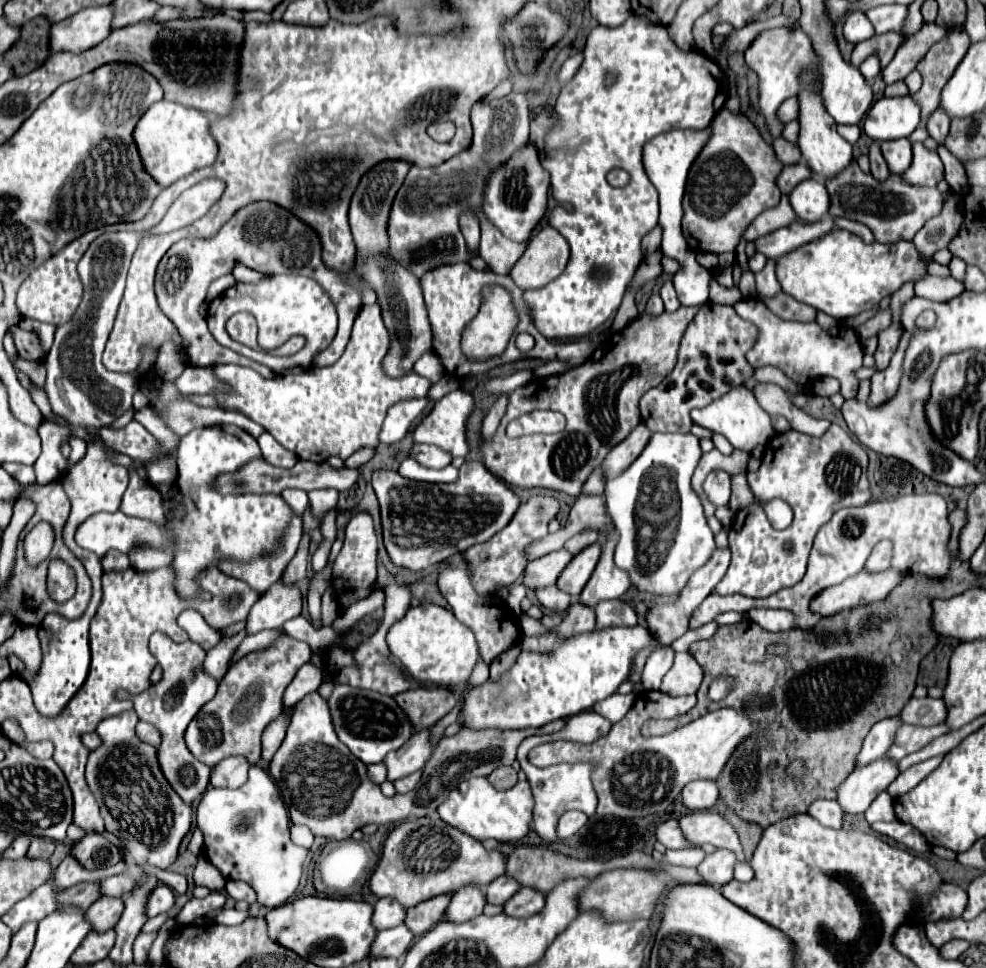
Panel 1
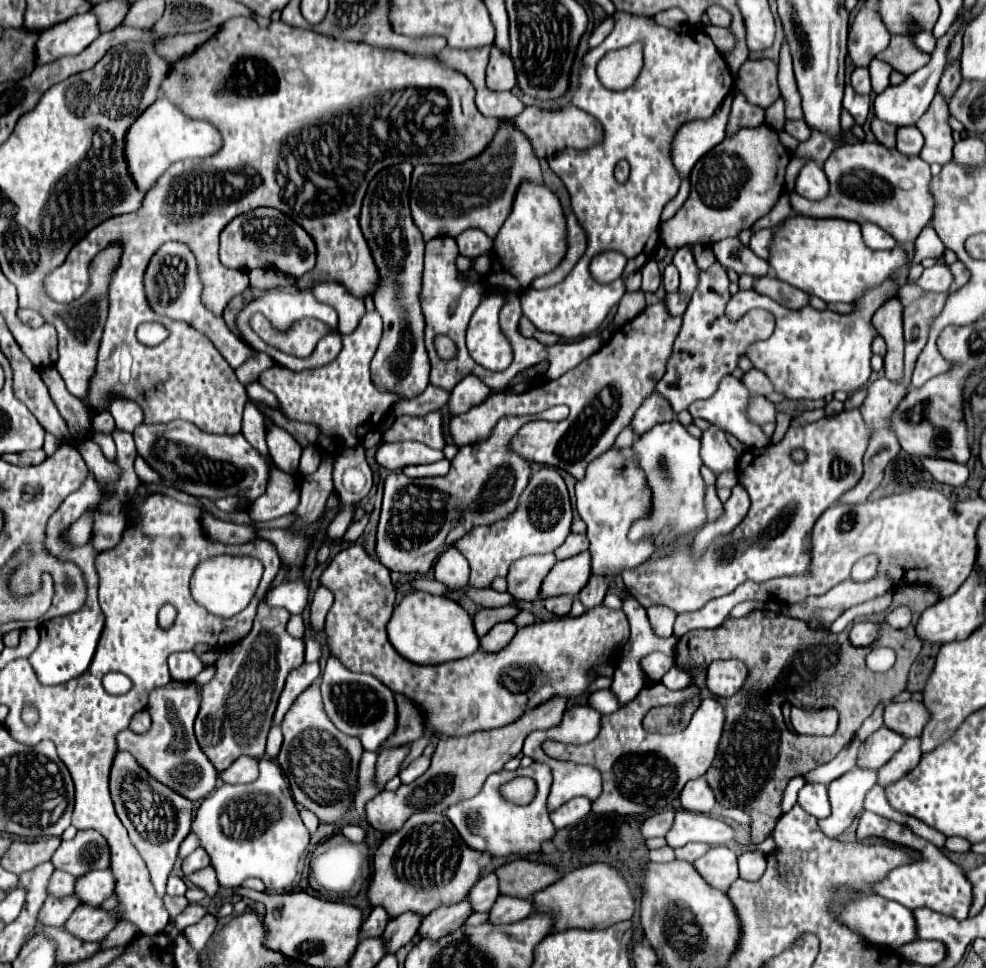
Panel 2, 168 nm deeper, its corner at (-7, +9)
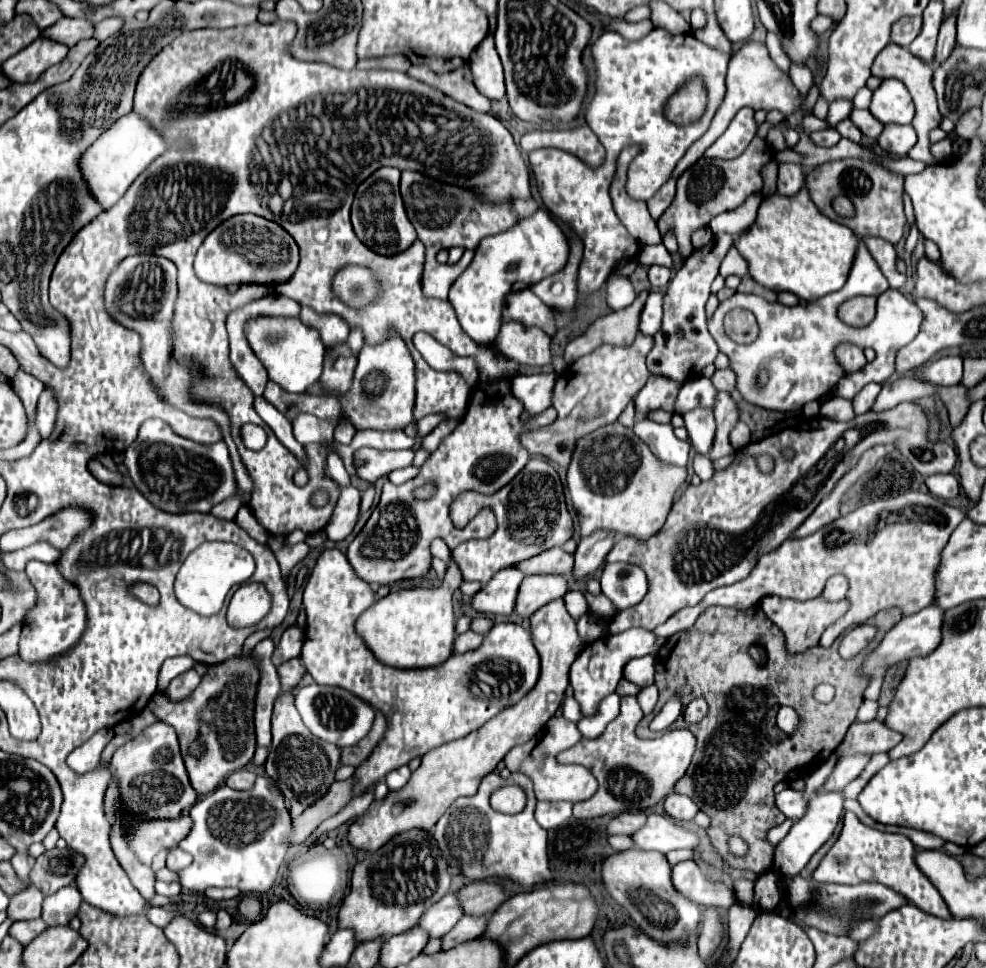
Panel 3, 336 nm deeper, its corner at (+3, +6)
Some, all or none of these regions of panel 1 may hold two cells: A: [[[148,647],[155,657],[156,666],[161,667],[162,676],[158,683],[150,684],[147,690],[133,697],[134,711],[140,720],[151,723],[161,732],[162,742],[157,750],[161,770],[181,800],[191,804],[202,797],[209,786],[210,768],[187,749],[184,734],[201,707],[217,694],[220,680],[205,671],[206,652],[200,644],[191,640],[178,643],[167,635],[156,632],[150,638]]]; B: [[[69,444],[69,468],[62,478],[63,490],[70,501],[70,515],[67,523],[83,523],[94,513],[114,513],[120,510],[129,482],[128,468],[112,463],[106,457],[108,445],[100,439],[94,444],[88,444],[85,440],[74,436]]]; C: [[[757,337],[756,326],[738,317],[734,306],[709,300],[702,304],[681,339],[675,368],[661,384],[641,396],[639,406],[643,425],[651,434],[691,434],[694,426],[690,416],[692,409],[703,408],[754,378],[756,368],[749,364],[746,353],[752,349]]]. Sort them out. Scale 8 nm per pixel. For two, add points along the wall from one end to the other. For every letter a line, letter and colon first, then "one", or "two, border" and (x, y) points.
A: one
B: two, border (88, 444), (84, 456), (69, 464)
C: one

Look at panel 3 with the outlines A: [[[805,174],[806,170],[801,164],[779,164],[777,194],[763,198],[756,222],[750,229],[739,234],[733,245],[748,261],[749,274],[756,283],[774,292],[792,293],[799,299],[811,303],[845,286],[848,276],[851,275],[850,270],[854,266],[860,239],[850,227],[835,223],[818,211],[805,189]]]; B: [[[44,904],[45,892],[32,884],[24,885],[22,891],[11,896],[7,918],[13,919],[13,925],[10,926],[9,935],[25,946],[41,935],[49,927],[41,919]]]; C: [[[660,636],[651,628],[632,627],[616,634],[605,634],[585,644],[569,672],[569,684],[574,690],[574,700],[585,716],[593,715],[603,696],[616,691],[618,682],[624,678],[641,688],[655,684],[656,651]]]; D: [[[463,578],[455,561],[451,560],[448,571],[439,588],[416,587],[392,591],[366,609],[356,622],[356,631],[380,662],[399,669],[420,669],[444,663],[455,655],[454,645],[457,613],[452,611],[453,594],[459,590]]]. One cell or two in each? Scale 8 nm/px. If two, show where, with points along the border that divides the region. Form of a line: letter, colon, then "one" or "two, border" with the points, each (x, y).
A: two, border (804, 188), (792, 196), (777, 194)
B: two, border (40, 918), (16, 920), (13, 922)
C: two, border (653, 654), (650, 653), (632, 658), (624, 666), (623, 677)
D: one

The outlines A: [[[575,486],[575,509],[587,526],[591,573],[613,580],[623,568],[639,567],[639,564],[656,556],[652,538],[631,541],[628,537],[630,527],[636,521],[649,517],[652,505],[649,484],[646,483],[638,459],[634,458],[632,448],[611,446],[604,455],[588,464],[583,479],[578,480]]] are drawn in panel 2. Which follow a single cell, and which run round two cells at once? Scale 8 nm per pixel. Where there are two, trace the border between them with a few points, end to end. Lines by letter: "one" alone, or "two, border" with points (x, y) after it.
A: one

